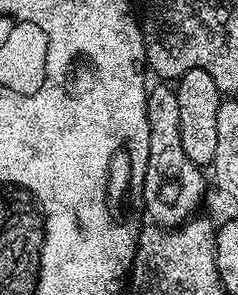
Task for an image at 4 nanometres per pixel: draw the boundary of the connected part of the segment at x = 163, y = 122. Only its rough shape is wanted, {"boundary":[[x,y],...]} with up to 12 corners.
{"boundary":[[169,83],[146,93],[148,166],[140,193],[155,225],[176,228],[206,196],[184,154]]}

